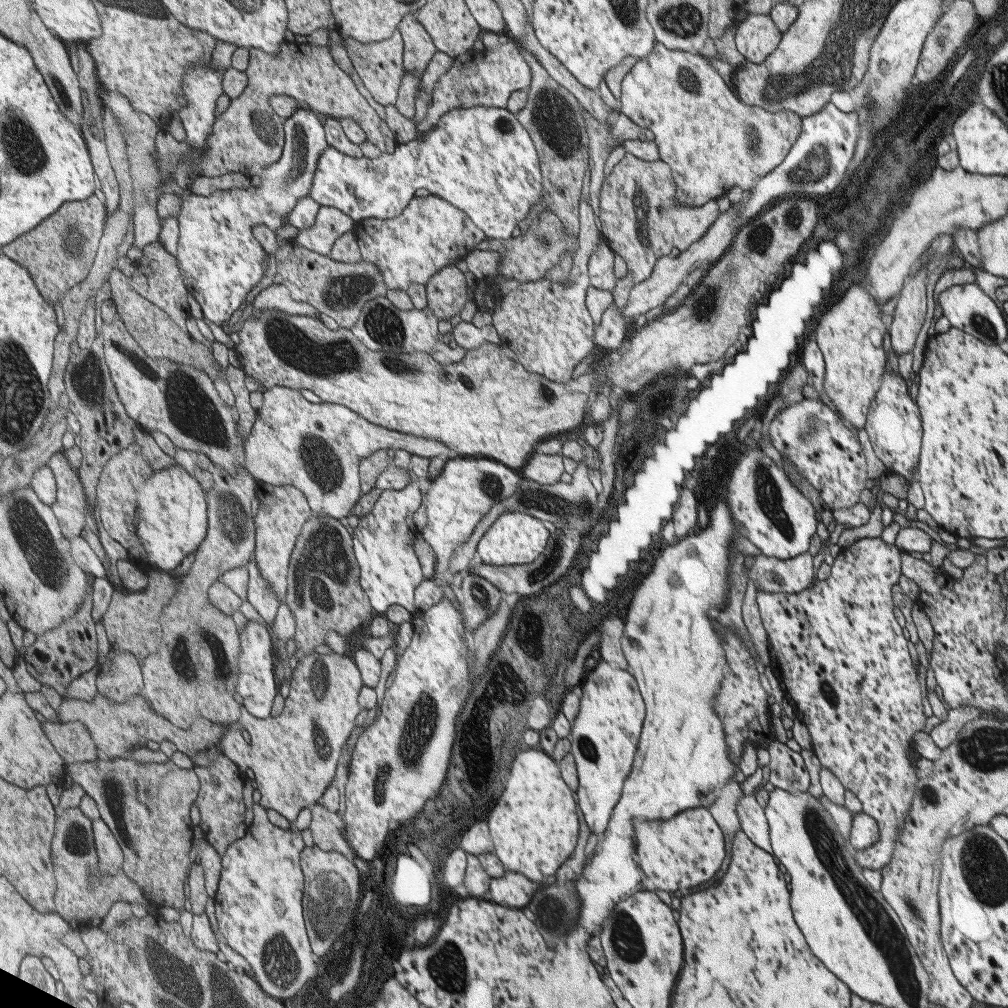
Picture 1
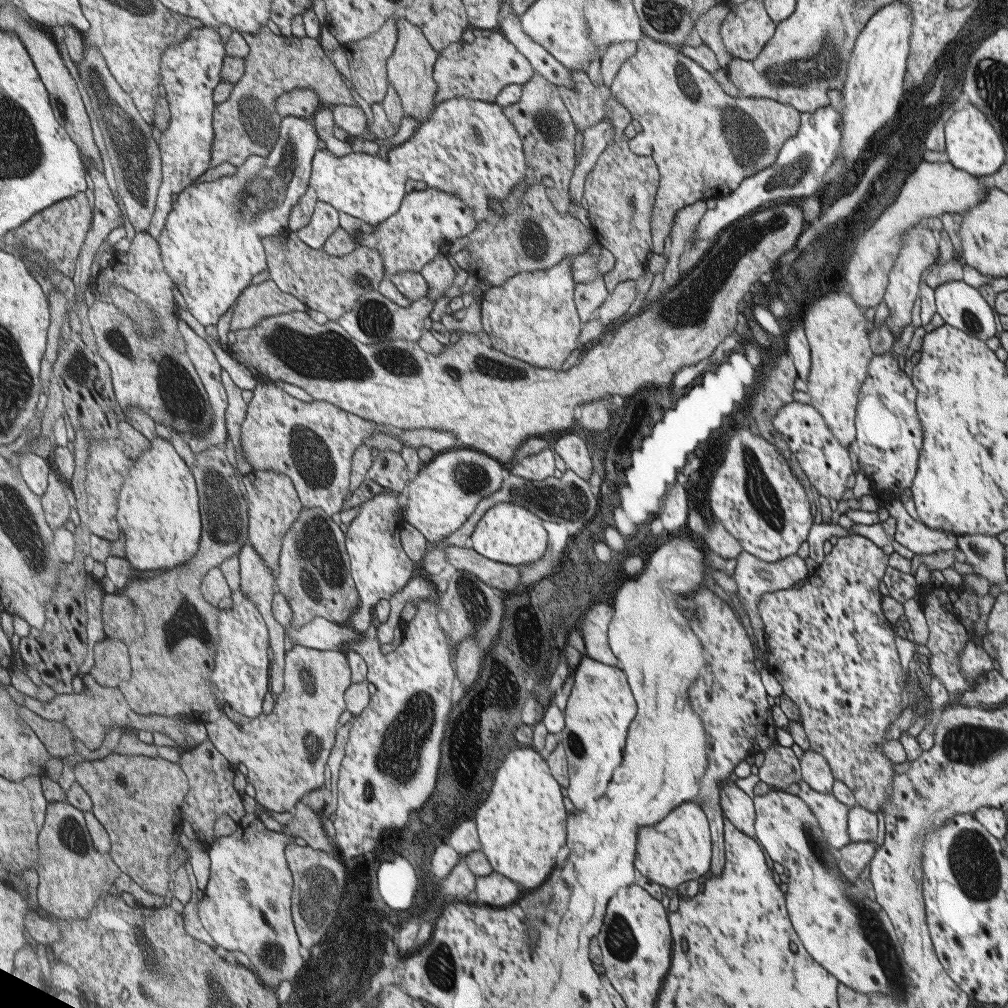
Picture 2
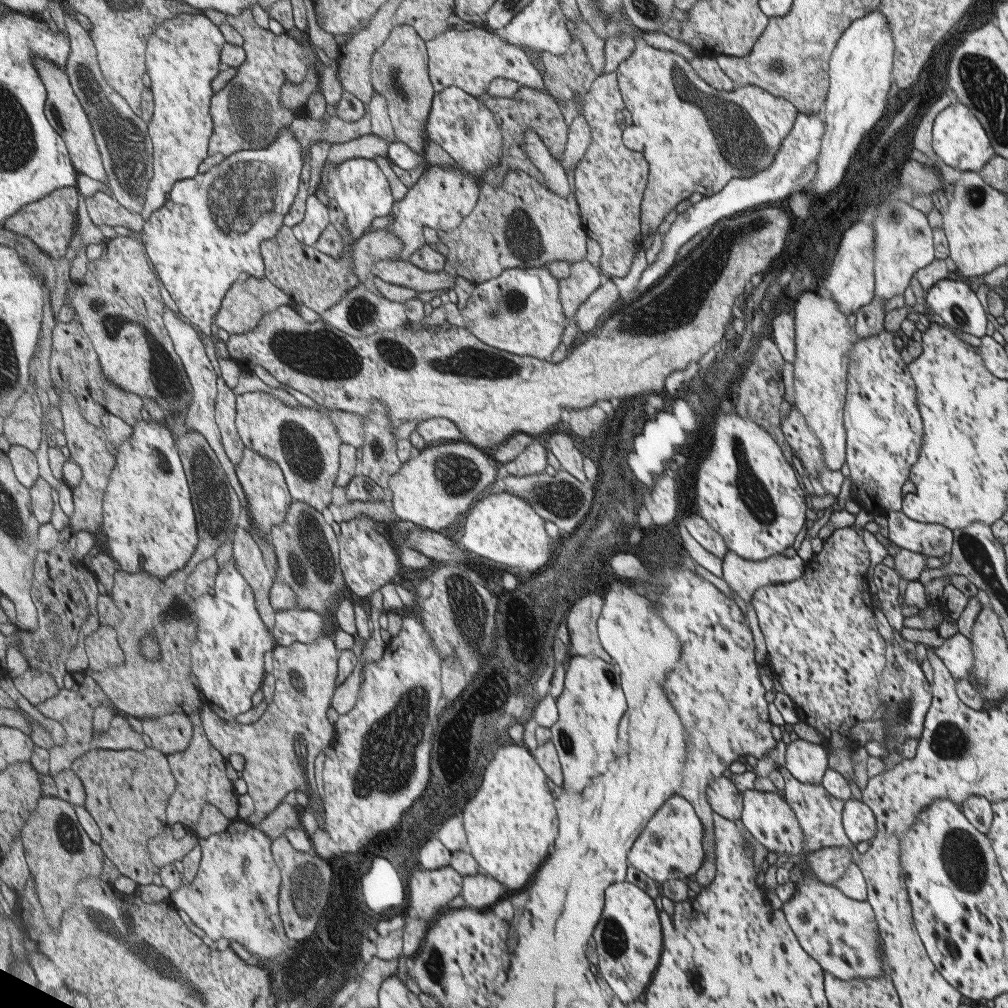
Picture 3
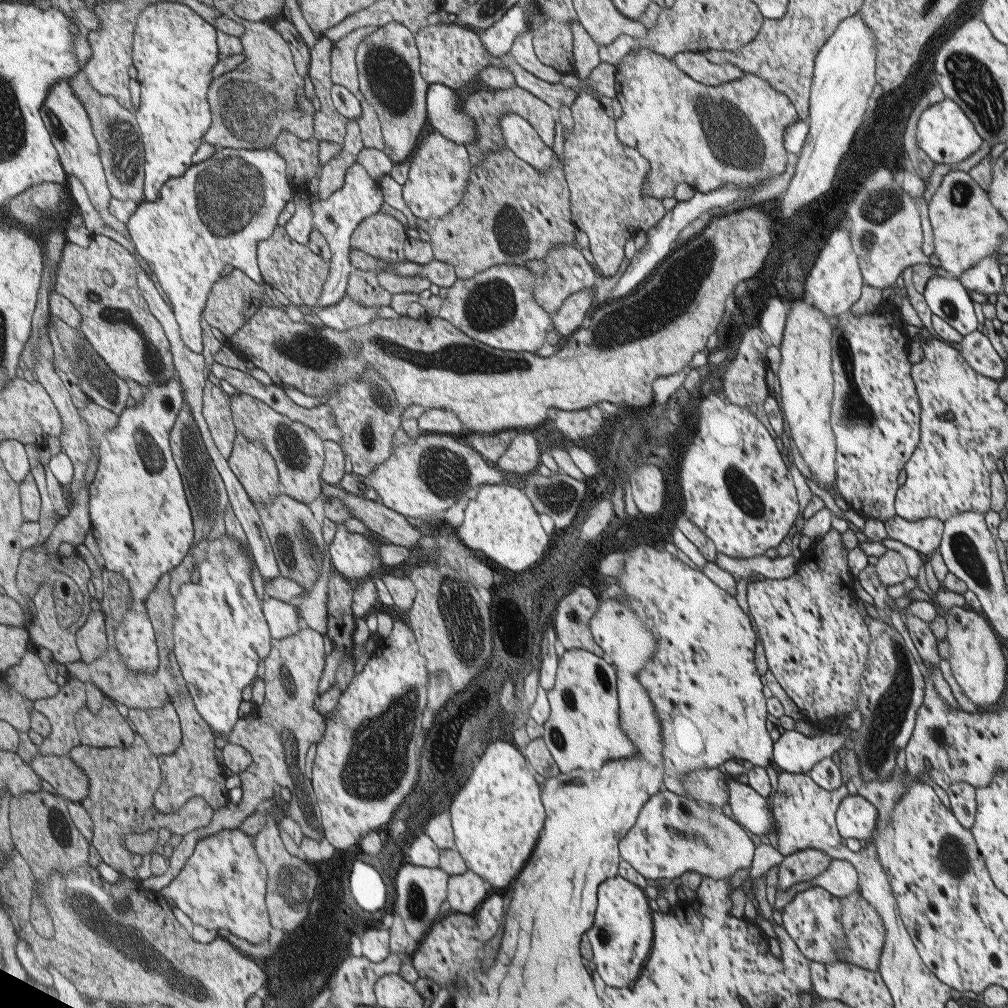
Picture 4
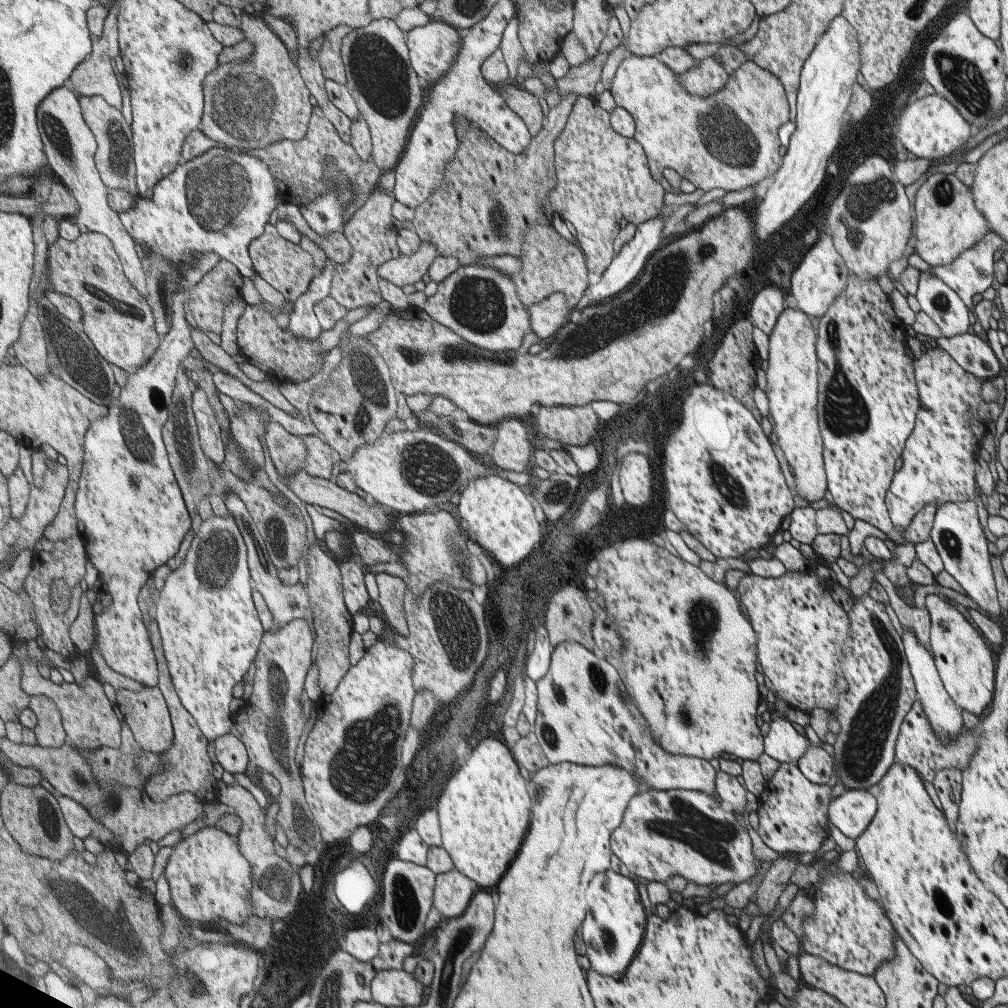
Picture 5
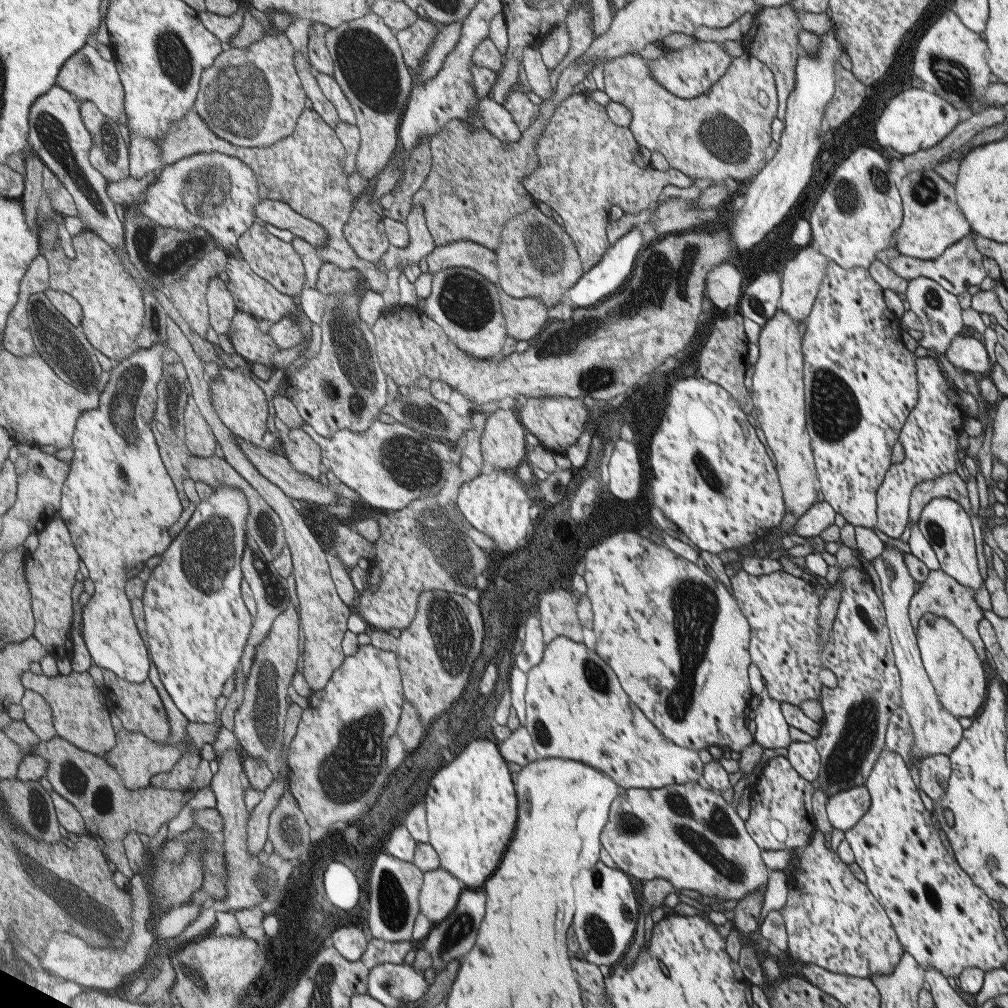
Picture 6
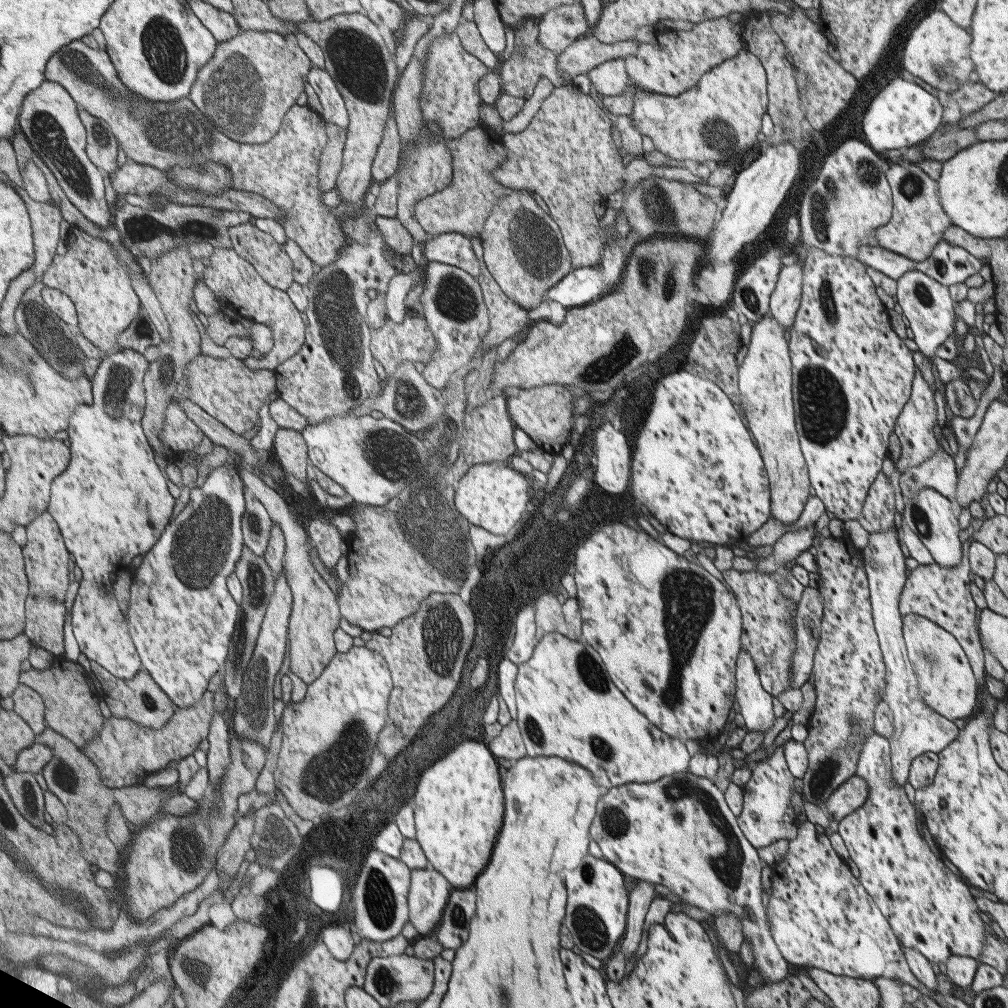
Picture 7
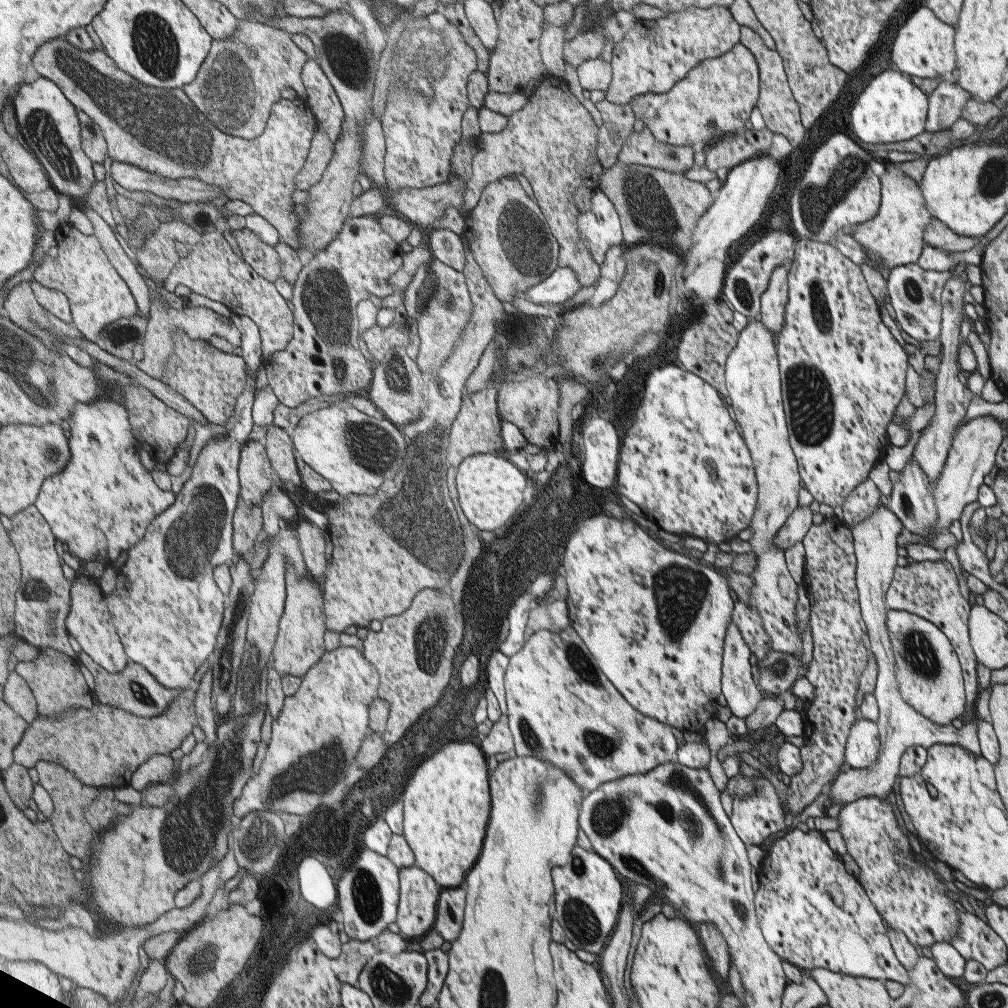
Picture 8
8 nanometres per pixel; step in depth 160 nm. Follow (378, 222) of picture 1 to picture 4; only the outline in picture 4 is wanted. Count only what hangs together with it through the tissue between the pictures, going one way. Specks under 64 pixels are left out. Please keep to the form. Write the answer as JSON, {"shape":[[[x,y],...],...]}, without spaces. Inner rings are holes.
{"shape":[[[433,130],[421,141],[416,152],[409,159],[408,179],[402,187],[403,199],[413,214],[423,220],[443,218],[459,206],[468,191],[470,173],[474,167],[464,159],[463,146],[454,140],[445,139]]]}

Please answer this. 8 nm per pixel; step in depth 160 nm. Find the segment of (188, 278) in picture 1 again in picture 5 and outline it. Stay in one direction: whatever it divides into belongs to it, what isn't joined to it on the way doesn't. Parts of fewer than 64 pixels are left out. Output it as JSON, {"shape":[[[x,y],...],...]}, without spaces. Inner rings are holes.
{"shape":[[[214,147],[203,157],[179,164],[169,176],[158,182],[148,196],[139,196],[134,205],[121,213],[123,224],[129,234],[146,250],[164,256],[170,262],[195,262],[195,258],[215,252],[221,259],[231,261],[249,279],[256,273],[254,260],[250,255],[250,244],[264,235],[273,221],[273,214],[284,202],[284,188],[277,180],[270,164],[258,156],[234,148]],[[190,288],[187,291],[173,291],[172,327],[163,337],[156,355],[137,372],[129,373],[127,380],[120,387],[120,396],[109,404],[109,414],[91,422],[85,440],[85,460],[83,473],[79,479],[79,492],[75,512],[79,520],[79,536],[85,542],[88,560],[97,570],[98,577],[105,582],[109,596],[115,596],[113,602],[106,604],[105,612],[95,616],[96,646],[109,666],[123,674],[142,682],[147,687],[159,684],[157,656],[149,638],[147,626],[143,622],[143,612],[139,606],[139,592],[153,577],[157,568],[167,564],[177,556],[187,532],[191,530],[191,516],[186,506],[176,474],[171,466],[170,456],[163,436],[163,427],[174,411],[174,392],[176,381],[185,356],[195,348],[191,324],[187,320],[185,304],[190,300]]]}

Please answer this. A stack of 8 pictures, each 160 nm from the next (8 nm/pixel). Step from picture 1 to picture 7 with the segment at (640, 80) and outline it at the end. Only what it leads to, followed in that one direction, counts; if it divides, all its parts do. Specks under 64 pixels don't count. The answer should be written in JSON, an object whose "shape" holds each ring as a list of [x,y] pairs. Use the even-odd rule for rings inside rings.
{"shape":[[[743,48],[734,58],[700,75],[700,80],[694,88],[677,96],[671,97],[635,87],[632,97],[634,104],[631,119],[637,132],[650,138],[654,148],[675,160],[676,164],[680,165],[683,160],[693,160],[697,163],[705,163],[706,160],[715,163],[739,161],[739,157],[747,150],[758,145],[757,134],[761,129],[761,117],[767,112],[766,73],[759,60]],[[623,59],[603,62],[585,74],[590,85],[601,96],[619,96],[630,86],[630,80],[623,68]]]}

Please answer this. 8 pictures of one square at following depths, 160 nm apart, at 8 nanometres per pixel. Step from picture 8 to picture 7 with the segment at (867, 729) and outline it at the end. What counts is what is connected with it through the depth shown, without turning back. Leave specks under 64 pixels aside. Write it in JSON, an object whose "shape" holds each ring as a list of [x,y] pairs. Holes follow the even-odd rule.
{"shape":[[[874,732],[861,745],[856,769],[857,776],[866,782],[865,802],[838,821],[836,833],[842,838],[849,858],[857,866],[859,882],[866,887],[867,894],[875,899],[903,946],[919,952],[934,967],[937,963],[945,964],[951,955],[977,960],[986,942],[986,936],[983,936],[985,922],[979,918],[979,908],[969,892],[969,886],[965,886],[957,874],[951,874],[949,868],[945,868],[945,864],[929,850],[927,842],[917,832],[915,806],[907,800],[903,788],[892,781],[891,765],[888,739]]]}

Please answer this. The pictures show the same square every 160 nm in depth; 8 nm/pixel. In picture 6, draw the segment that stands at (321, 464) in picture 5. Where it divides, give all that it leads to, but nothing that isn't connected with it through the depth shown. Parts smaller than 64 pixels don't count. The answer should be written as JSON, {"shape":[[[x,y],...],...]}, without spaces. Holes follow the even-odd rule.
{"shape":[[[303,428],[284,431],[284,452],[299,473],[309,475],[313,480],[321,478],[322,448]]]}

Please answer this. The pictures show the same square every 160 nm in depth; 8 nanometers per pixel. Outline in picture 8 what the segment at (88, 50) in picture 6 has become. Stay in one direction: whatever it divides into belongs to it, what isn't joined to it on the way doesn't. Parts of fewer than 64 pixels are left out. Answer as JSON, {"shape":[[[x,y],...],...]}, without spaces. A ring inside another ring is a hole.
{"shape":[[[64,38],[51,40],[39,48],[31,61],[32,67],[45,78],[58,83],[67,98],[77,107],[80,113],[87,113],[101,127],[107,139],[109,156],[113,161],[129,163],[139,168],[169,177],[172,179],[187,178],[192,169],[204,167],[209,174],[222,170],[225,184],[229,190],[233,187],[241,196],[238,198],[250,204],[257,214],[264,216],[281,235],[281,242],[300,252],[300,226],[302,220],[295,213],[293,192],[296,189],[296,176],[302,172],[307,157],[311,152],[312,142],[319,130],[316,114],[306,98],[294,95],[283,99],[272,110],[271,121],[267,123],[263,136],[257,140],[247,140],[223,132],[209,117],[198,110],[191,95],[181,88],[155,88],[137,80],[127,71],[119,68],[107,50],[81,50]]]}

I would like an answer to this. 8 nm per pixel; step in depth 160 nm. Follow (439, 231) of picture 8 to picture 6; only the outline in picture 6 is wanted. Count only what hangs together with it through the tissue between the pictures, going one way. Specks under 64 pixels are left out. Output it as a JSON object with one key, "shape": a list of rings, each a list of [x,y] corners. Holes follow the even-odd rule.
{"shape":[[[460,240],[447,246],[437,246],[425,261],[431,275],[446,269],[463,267],[479,272],[492,283],[496,283],[499,278],[493,250],[472,240]]]}

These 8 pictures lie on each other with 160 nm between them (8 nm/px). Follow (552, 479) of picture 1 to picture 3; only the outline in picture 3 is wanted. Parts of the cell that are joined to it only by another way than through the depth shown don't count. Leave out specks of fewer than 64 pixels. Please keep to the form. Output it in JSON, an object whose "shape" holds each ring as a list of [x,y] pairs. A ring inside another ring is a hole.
{"shape":[[[538,442],[528,444],[513,460],[500,464],[502,474],[515,477],[543,473],[547,465],[546,451]]]}

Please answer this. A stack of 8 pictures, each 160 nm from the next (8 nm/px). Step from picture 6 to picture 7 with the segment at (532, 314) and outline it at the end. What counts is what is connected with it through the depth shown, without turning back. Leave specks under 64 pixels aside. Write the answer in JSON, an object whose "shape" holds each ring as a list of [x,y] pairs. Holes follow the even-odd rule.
{"shape":[[[470,236],[469,239],[473,242],[473,250],[475,250],[477,258],[481,260],[481,268],[483,268],[481,277],[476,277],[483,287],[483,303],[489,318],[489,330],[487,330],[484,344],[480,346],[479,350],[483,354],[488,348],[498,346],[503,340],[517,334],[533,322],[527,317],[527,311],[524,308],[503,294],[503,291],[485,268],[481,238]]]}

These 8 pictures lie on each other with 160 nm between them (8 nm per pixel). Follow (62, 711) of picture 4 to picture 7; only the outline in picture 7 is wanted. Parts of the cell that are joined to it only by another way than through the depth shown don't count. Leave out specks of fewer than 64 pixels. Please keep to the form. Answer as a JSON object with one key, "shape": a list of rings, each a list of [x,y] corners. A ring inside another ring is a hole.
{"shape":[[[20,683],[11,697],[15,712],[30,724],[36,734],[43,734],[48,727],[44,698],[34,688],[23,683]]]}

